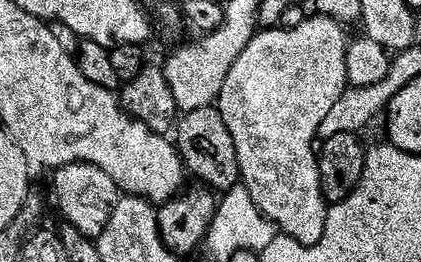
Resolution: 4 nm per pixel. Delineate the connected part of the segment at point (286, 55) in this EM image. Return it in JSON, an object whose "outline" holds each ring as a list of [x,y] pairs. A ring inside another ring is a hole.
{"outline":[[[320,16],[306,17],[305,22],[299,24],[299,28],[294,30],[282,30],[280,28],[262,29],[253,37],[251,44],[247,44],[243,56],[239,56],[239,60],[235,60],[235,64],[223,84],[219,99],[221,115],[227,124],[227,128],[231,128],[231,140],[235,140],[235,152],[239,152],[239,168],[241,169],[243,185],[251,192],[255,204],[259,204],[261,211],[275,223],[278,231],[285,234],[288,238],[299,240],[299,244],[304,246],[314,246],[319,244],[319,240],[323,240],[323,232],[325,231],[327,216],[329,215],[325,194],[321,190],[321,177],[319,176],[319,164],[317,163],[318,151],[315,149],[315,143],[318,141],[321,133],[323,119],[327,117],[327,112],[331,112],[332,106],[339,101],[339,96],[343,96],[343,92],[349,85],[371,87],[373,84],[379,84],[380,80],[386,79],[392,66],[390,53],[384,50],[381,44],[377,44],[367,36],[361,36],[361,39],[355,41],[349,47],[349,38],[345,35],[344,29],[346,30],[346,27],[338,19]]]}

